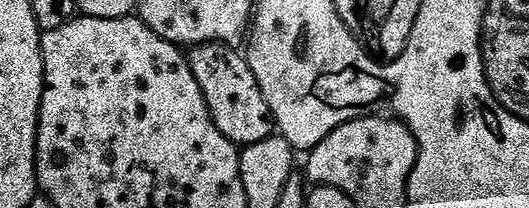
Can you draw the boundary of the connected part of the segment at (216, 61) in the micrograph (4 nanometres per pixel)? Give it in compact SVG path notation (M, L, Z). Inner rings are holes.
M201 43L192 51L195 52L189 55L191 72L205 99L207 112L220 134L240 148L270 139L273 134L271 110L246 58L236 48L222 43Z

